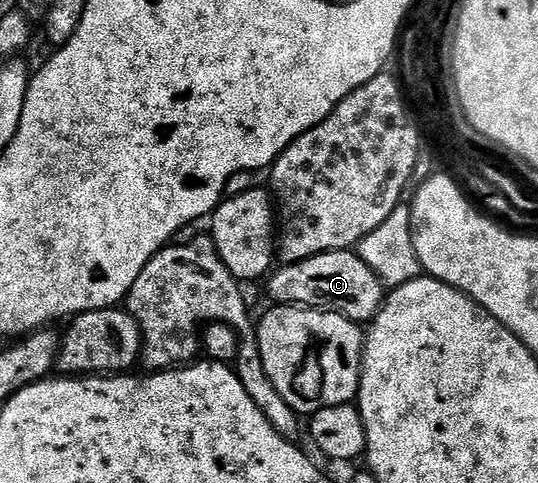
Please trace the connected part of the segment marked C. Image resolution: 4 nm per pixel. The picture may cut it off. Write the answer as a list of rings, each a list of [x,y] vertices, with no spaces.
[[[352,250],[323,252],[302,262],[277,267],[266,283],[273,305],[319,308],[322,312],[337,312],[357,322],[371,322],[380,313],[386,295],[385,283]]]

